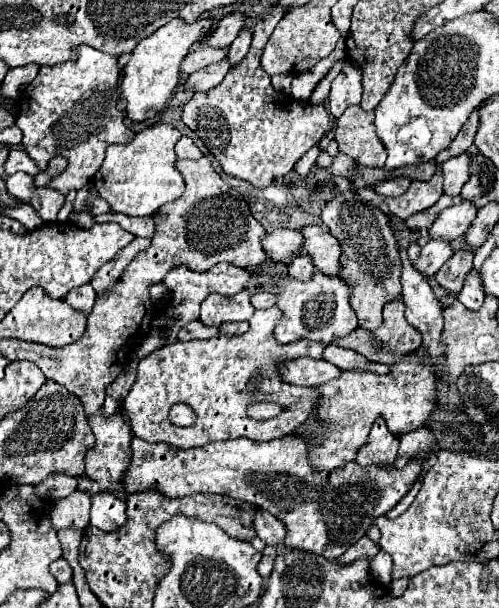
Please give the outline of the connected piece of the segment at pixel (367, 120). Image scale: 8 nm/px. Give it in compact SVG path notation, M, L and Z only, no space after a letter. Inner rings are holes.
M361 106L347 108L337 118L335 140L339 144L339 152L351 156L357 164L383 168L387 150L375 132L373 118L375 112L365 112Z

